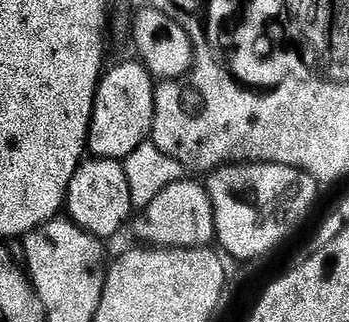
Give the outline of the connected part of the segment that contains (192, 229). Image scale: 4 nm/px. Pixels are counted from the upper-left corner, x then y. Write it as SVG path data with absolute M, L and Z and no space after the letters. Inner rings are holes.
M198 178L178 179L134 216L133 227L135 223L135 235L139 238L136 240L140 244L165 247L169 251L194 251L210 248L216 242L213 201L206 186L195 179Z

